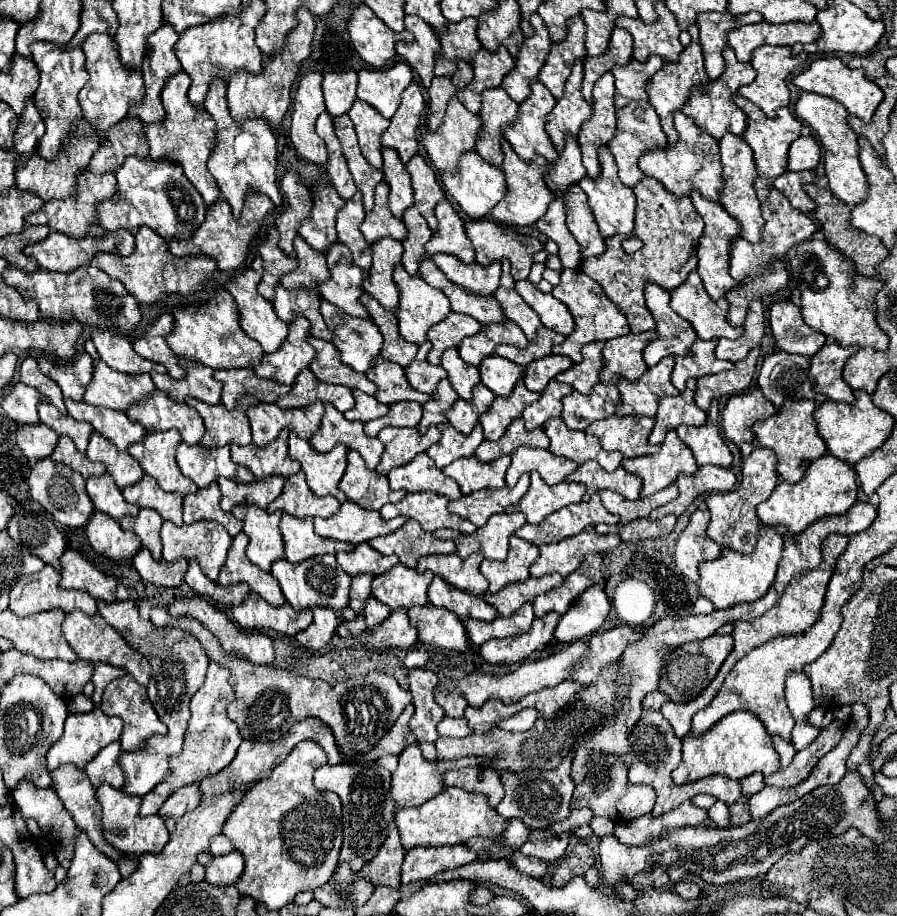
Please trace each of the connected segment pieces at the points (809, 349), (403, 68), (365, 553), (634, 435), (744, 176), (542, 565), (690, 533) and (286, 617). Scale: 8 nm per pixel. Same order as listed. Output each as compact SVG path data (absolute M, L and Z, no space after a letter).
M779 301L769 307L769 325L779 351L813 357L825 345L825 335L811 329L803 321L801 309L791 301Z
M395 63L389 69L363 69L359 71L357 97L377 109L381 117L391 119L399 109L401 95L411 81L413 73L405 63Z
M359 543L353 553L337 553L337 563L345 573L351 577L357 577L361 573L371 573L371 575L381 575L389 569L393 569L399 563L397 555L381 555L377 553L369 543Z
M609 417L591 423L585 431L593 433L603 449L621 451L625 459L629 457L645 457L649 453L657 453L659 445L651 447L647 437L653 429L653 419L649 417Z
M727 133L721 141L721 163L723 163L723 193L721 193L721 205L723 209L735 217L741 223L741 237L745 237L749 243L757 243L761 241L761 229L765 227L765 221L761 217L761 205L755 193L755 179L757 179L757 167L753 161L753 151L749 149L749 145L743 141L743 137L737 137L733 133Z
M589 525L575 537L541 545L541 555L537 563L531 565L531 575L543 577L549 573L561 573L561 577L567 577L585 561L589 553L599 553L605 557L605 553L615 549L619 543L621 539L617 535L597 535L593 525Z
M697 509L691 515L687 529L681 533L675 545L675 563L679 571L691 581L699 581L697 573L699 563L713 561L721 555L721 545L713 543L707 537L707 525L709 525L709 513Z
M249 593L249 597L239 607L231 607L233 619L245 631L267 631L273 629L283 635L297 635L307 629L313 621L313 613L309 609L295 611L289 603L281 607L273 607L265 603L257 593Z

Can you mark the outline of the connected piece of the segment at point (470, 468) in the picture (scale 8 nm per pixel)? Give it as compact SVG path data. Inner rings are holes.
M507 455L499 457L493 463L481 463L475 457L457 459L451 465L447 465L443 469L443 473L459 483L463 495L469 495L469 493L481 491L481 489L505 487L505 471L507 471L509 463L511 463L511 459Z

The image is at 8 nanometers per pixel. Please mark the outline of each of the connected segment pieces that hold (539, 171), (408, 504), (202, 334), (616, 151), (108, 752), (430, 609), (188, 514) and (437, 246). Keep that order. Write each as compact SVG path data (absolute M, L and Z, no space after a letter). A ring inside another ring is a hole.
M501 139L501 147L505 153L505 181L507 181L507 195L503 201L499 201L489 215L493 215L493 219L501 225L513 225L513 227L529 227L535 221L541 219L541 215L545 215L547 205L553 201L553 193L547 189L545 185L545 171L547 171L547 161L545 157L537 157L533 163L525 163L517 157L517 153L513 151L513 147L509 145L509 141Z
M425 491L425 493L407 493L405 499L401 499L399 503L387 503L381 507L381 517L383 519L393 519L399 515L407 515L415 521L419 521L423 531L437 531L437 529L455 529L463 535L475 533L477 527L465 519L461 519L458 515L449 513L447 509L447 499L443 495Z
M225 289L217 291L213 299L203 307L175 309L173 315L175 315L175 329L167 337L167 345L171 347L177 359L189 363L201 363L211 369L253 369L255 365L261 363L261 357L265 355L261 345L257 345L257 341L249 339L243 333L235 301Z
M633 101L625 109L617 111L617 131L615 137L609 141L609 149L615 155L615 163L619 167L619 179L625 187L635 187L641 179L643 173L639 169L639 157L651 149L659 149L667 145L667 137L659 125L659 117L655 109L649 105L649 101Z
M119 741L107 745L97 753L93 761L85 767L85 775L91 779L91 785L97 789L101 783L109 783L115 789L123 789L125 785L125 773L119 765L119 755L121 755L121 745Z
M433 605L415 607L409 609L409 621L417 627L421 643L459 653L469 649L469 635L463 623L447 609L437 609Z
M209 485L207 489L199 489L197 493L183 497L183 521L191 525L193 521L209 519L221 523L231 537L241 533L241 521L237 521L231 513L221 511L221 491L217 485Z
M447 199L437 205L435 215L439 219L439 229L437 229L437 233L433 233L431 241L425 245L429 257L433 253L449 253L449 255L459 257L465 263L473 263L475 261L475 249L473 249L471 241L467 239L465 223L453 211L453 207Z

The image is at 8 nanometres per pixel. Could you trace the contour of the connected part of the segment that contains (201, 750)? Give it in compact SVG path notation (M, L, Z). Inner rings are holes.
M211 663L207 669L207 677L203 687L191 697L189 709L191 709L191 719L189 719L189 727L185 733L185 743L183 743L183 751L177 757L171 757L171 773L147 795L143 795L143 803L141 803L141 815L155 815L159 811L159 807L165 803L165 799L189 785L189 783L197 783L205 777L217 775L219 771L223 771L235 757L239 743L243 741L237 725L233 725L233 721L227 719L227 705L233 701L233 687L229 683L229 669L219 667L217 663Z

